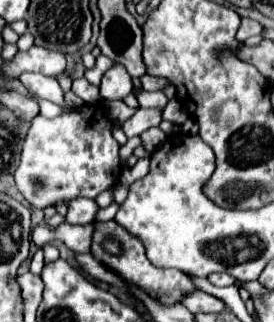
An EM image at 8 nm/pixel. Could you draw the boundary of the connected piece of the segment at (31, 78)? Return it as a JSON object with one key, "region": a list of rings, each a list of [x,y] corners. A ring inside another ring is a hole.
{"region":[[[22,73],[22,85],[32,91],[36,97],[50,99],[64,107],[64,115],[56,119],[36,119],[28,131],[22,151],[22,163],[16,169],[16,187],[30,201],[32,207],[44,209],[56,205],[58,201],[72,201],[76,197],[94,199],[102,191],[110,189],[118,181],[120,159],[118,159],[118,141],[112,137],[112,121],[100,109],[96,117],[94,105],[68,107],[64,103],[64,93],[57,79],[46,77],[42,73]]]}

